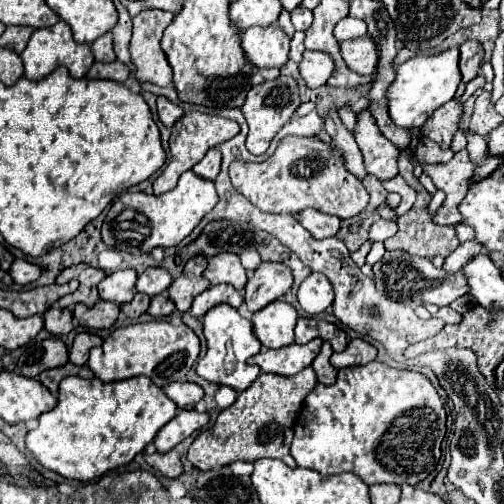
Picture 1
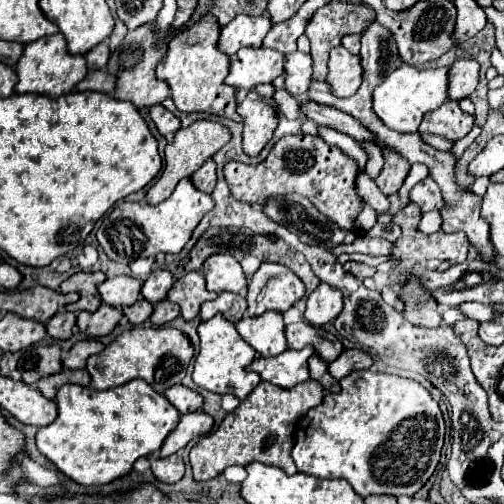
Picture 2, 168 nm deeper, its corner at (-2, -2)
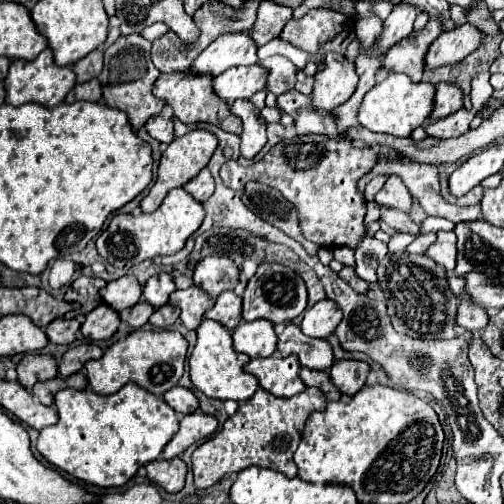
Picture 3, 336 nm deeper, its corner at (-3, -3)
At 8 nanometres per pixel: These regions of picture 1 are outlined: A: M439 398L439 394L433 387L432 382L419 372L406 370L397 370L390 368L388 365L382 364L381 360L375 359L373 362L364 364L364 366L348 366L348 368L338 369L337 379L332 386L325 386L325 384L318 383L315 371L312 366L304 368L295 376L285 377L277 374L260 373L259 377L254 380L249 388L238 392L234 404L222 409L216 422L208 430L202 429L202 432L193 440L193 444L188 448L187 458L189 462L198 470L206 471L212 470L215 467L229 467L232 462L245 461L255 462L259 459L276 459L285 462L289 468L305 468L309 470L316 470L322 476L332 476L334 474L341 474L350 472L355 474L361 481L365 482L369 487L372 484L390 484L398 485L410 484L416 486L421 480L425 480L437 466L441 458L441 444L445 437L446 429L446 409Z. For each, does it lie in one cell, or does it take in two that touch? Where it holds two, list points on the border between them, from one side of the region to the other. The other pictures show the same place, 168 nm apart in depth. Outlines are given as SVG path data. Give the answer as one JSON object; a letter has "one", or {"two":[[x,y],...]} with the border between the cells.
{"A":{"two":[[318,383],[304,398],[301,411],[293,423],[289,453],[297,466]]}}

